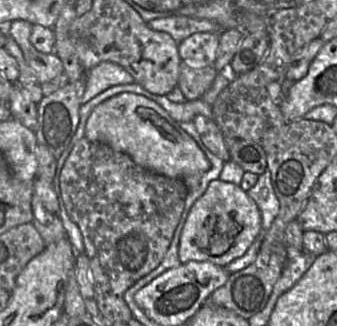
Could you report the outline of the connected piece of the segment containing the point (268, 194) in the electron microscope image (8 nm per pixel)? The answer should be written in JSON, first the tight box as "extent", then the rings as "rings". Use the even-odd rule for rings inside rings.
{"extent":[247,170,280,232],"rings":[[[268,170],[259,175],[256,184],[247,191],[247,194],[255,202],[261,213],[261,226],[265,232],[273,224],[280,209]]]}

